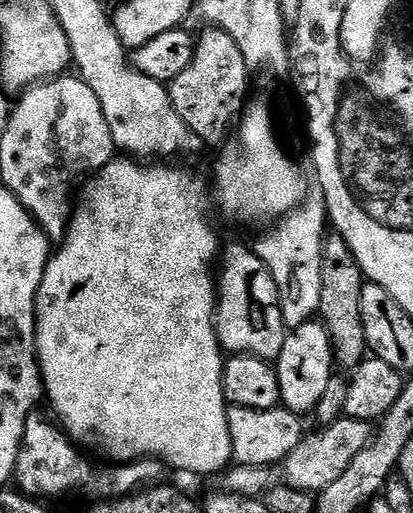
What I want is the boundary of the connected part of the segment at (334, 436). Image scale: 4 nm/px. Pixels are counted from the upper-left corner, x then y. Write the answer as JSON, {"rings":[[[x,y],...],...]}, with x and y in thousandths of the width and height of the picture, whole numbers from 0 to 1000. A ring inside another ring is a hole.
{"rings":[[[845,813],[823,815],[765,840],[763,848],[743,846],[680,904],[678,916],[692,924],[688,942],[717,955],[772,961],[789,953],[804,940],[821,936],[823,926],[852,904],[862,887],[896,865],[901,854],[898,827]]]}

